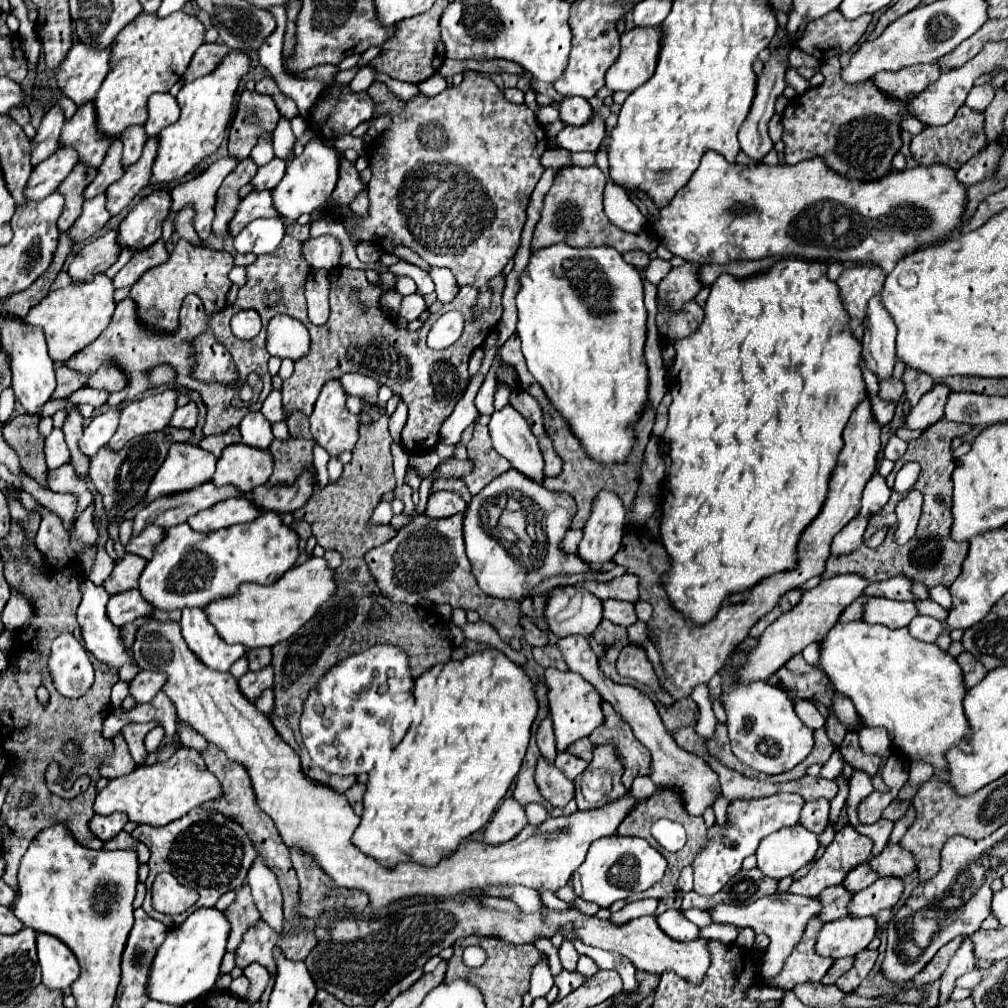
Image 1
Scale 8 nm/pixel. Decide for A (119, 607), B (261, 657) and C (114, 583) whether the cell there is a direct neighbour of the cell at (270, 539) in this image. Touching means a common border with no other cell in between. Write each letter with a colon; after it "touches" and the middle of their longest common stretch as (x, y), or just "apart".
A: touches (145, 598)
B: apart
C: touches (141, 573)

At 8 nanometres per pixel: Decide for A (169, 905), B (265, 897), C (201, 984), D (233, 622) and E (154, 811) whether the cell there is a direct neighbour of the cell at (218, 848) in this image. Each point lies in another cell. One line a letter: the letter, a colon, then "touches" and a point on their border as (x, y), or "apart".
A: touches (179, 882)
B: touches (249, 868)
C: touches (204, 906)
D: apart
E: touches (172, 820)

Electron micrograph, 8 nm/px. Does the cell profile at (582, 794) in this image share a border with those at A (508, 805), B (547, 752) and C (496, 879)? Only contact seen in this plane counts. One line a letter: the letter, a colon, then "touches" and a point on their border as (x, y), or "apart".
A: apart
B: apart
C: touches (610, 802)

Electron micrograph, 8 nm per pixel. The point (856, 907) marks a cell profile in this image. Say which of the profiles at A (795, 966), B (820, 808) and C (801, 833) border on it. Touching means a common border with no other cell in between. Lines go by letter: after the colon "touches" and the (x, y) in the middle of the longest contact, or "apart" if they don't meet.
A: apart
B: apart
C: apart

